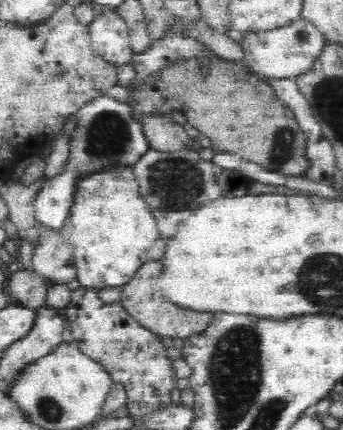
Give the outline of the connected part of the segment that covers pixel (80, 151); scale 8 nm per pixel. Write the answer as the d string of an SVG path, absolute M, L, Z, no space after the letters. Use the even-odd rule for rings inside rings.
M108 95L95 97L89 102L86 102L74 115L73 119L76 125L74 131L68 134L68 151L70 154L66 159L66 163L56 177L51 177L42 182L33 201L33 220L36 221L36 226L38 226L38 228L46 228L46 230L54 230L54 232L58 232L58 234L60 234L62 226L70 215L70 210L75 202L75 193L77 192L79 183L83 179L105 171L132 168L151 148L146 134L143 132L141 124L142 118L136 118L136 116L134 116L132 109L128 106L126 101L120 101Z

